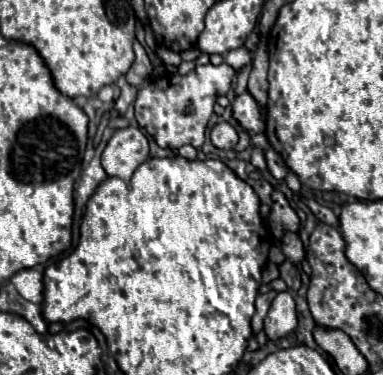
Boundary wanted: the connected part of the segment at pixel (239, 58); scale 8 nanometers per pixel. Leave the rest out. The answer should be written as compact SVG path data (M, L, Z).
M236 48L236 50L230 50L230 52L224 56L224 62L238 70L238 68L242 68L242 66L246 66L246 64L250 64L250 62L252 62L252 58L254 58L252 54L254 54L252 50Z

